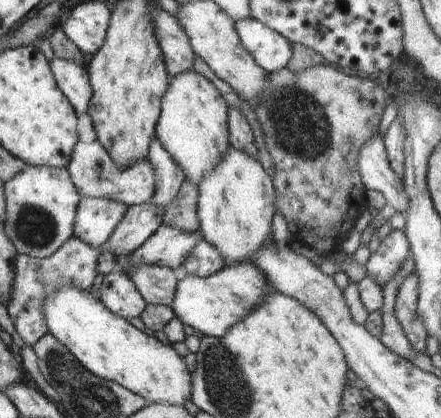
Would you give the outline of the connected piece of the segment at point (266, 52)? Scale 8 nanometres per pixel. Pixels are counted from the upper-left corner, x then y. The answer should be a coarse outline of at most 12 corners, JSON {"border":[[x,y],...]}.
{"border":[[252,16],[238,40],[267,73],[291,60],[290,42]]}

